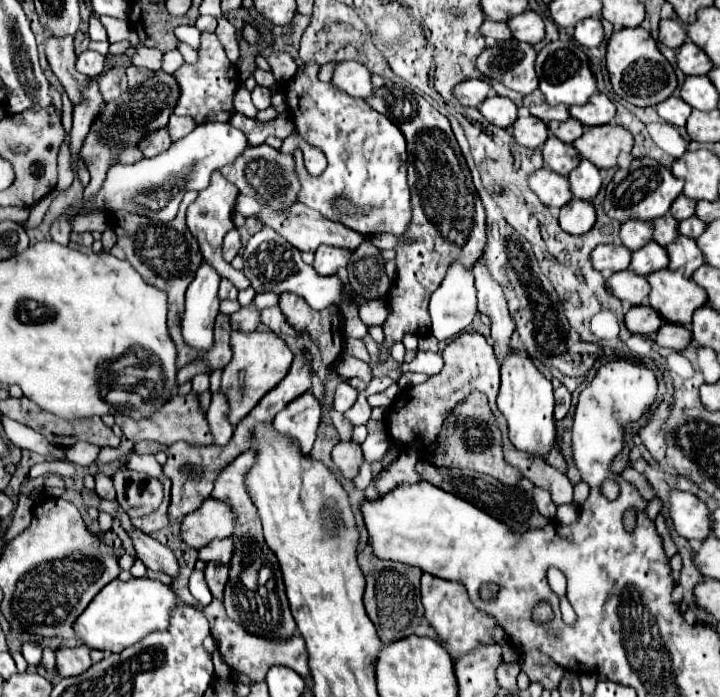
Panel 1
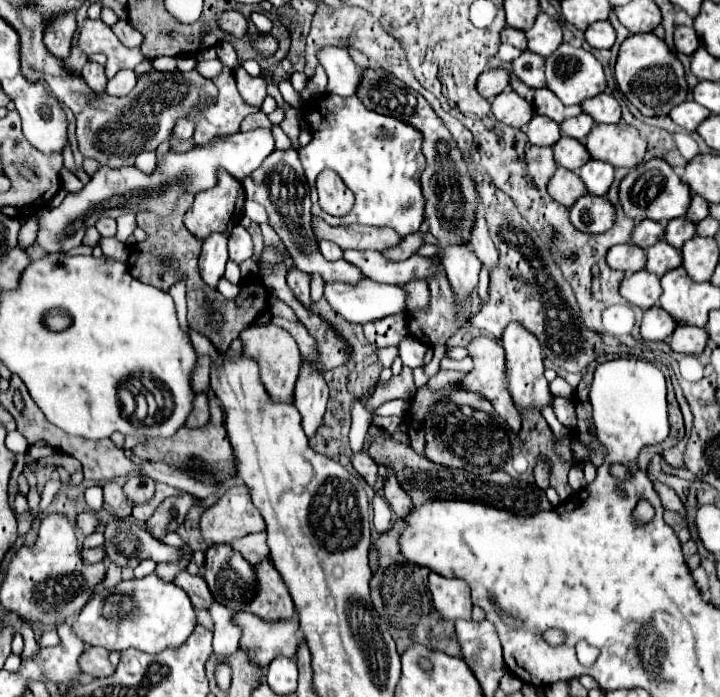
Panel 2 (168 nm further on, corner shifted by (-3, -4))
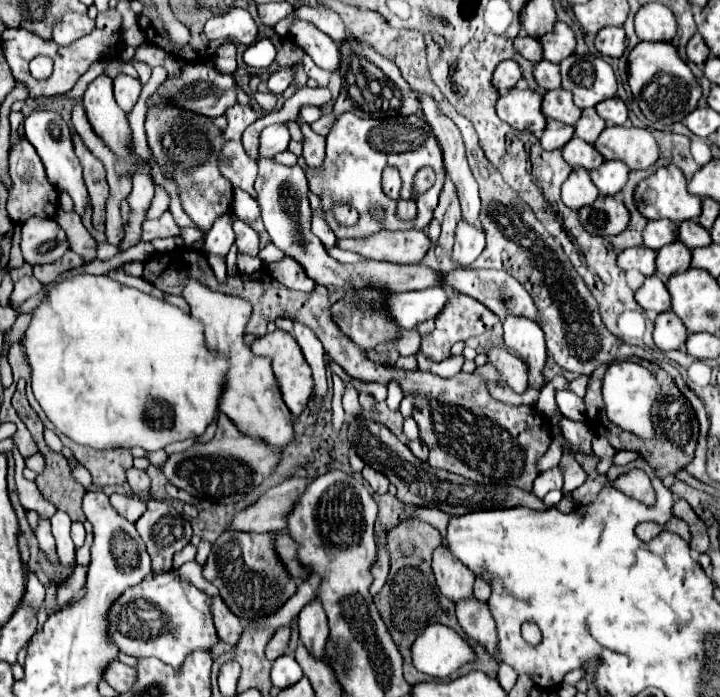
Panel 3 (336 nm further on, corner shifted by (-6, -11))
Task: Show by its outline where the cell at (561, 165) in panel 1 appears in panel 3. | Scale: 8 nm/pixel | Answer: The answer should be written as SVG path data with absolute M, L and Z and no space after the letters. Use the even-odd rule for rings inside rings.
M572 138L564 148L564 160L572 166L572 168L586 168L586 170L594 170L598 168L604 158L600 156L600 152L596 152L594 146L584 144L584 140L580 138Z

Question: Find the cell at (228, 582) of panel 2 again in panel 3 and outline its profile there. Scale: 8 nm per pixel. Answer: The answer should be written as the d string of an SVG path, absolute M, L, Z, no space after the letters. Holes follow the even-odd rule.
M226 530L212 544L212 552L202 568L202 576L220 590L226 606L242 620L260 620L278 612L296 592L294 580L274 550L274 538L278 534L286 534L286 530L264 534Z

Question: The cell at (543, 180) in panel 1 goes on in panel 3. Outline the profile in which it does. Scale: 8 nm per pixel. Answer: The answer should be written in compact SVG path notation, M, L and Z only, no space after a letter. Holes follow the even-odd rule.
M574 168L568 180L562 184L562 200L568 208L580 210L598 198L598 188L592 184L588 170Z

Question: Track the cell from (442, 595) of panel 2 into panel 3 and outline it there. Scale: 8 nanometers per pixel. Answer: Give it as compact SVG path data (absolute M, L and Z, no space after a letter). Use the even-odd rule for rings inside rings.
M438 546L432 556L432 570L436 576L436 584L444 596L458 602L462 598L472 596L474 574L470 568L460 564L444 546Z

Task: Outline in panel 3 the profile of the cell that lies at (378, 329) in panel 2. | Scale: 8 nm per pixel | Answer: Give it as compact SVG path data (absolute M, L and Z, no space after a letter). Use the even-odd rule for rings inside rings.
M404 330L404 334L400 334L400 340L394 344L402 356L416 354L420 350L420 334L416 330Z

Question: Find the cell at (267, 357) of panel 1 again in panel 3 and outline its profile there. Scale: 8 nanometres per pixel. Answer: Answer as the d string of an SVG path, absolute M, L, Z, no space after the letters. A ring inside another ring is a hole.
M276 330L272 334L266 334L252 344L252 352L256 352L258 356L268 356L272 360L272 370L274 370L276 380L280 384L282 398L284 398L288 410L292 412L292 416L300 416L312 396L312 372L308 368L308 362L304 360L300 346L292 338L292 334L288 334L284 330Z

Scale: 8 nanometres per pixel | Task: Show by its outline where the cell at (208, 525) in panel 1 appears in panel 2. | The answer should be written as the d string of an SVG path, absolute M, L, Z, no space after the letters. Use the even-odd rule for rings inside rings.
M239 485L227 489L219 501L205 509L199 521L199 529L209 545L221 545L237 537L265 531L263 523L265 521L261 513L251 503L247 487Z

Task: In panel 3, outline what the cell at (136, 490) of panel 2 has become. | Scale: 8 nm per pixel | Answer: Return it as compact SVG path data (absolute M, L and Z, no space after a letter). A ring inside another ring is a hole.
M130 466L126 470L126 480L128 480L128 484L132 486L132 490L136 494L146 494L150 490L150 478L148 478L146 470L140 470L140 468Z

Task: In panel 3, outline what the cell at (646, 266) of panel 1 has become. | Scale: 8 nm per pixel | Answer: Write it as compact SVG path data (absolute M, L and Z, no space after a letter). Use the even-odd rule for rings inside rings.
M672 242L672 244L664 246L664 248L660 248L658 258L656 258L656 266L666 278L670 278L672 274L688 270L690 262L692 262L692 254L680 242Z

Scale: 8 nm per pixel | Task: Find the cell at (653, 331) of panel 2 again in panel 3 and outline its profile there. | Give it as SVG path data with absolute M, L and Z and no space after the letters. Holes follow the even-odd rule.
M672 310L658 314L654 324L654 342L660 350L680 350L688 336L688 328L684 328L682 320Z

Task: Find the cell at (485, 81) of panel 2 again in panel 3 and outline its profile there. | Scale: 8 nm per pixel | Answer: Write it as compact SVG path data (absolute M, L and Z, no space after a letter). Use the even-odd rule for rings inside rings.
M504 60L496 72L494 72L494 86L498 88L500 94L508 92L510 88L516 86L516 82L522 78L522 72L520 72L520 66L518 62L514 60Z

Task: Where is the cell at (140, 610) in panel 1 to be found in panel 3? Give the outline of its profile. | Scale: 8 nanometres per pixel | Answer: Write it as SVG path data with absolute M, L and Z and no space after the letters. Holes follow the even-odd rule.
M176 572L152 574L144 582L140 582L136 588L128 590L112 606L112 610L110 610L110 638L114 644L118 644L118 648L124 654L130 654L136 658L156 656L162 662L172 664L174 668L180 668L180 664L184 664L184 658L188 654L192 654L194 650L212 650L212 646L218 644L218 640L220 640L216 636L216 626L212 622L210 606L212 606L210 596L204 590L190 584L188 580L182 580ZM132 600L134 600L134 610L130 610L130 622L136 628L138 636L148 638L148 640L132 638L134 636L132 628L130 628L130 624L126 624L126 608L128 608L128 602L132 602ZM150 628L158 628L156 638L150 638Z

